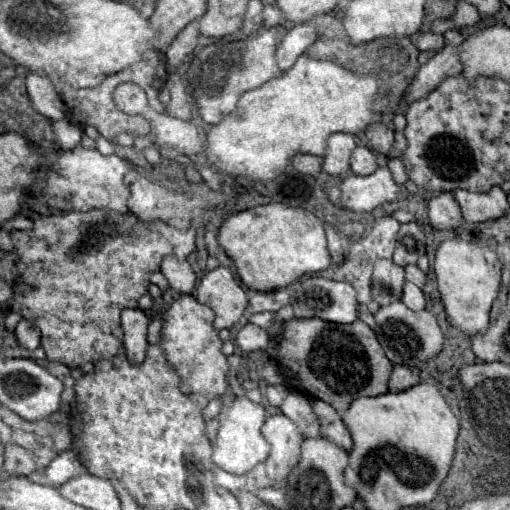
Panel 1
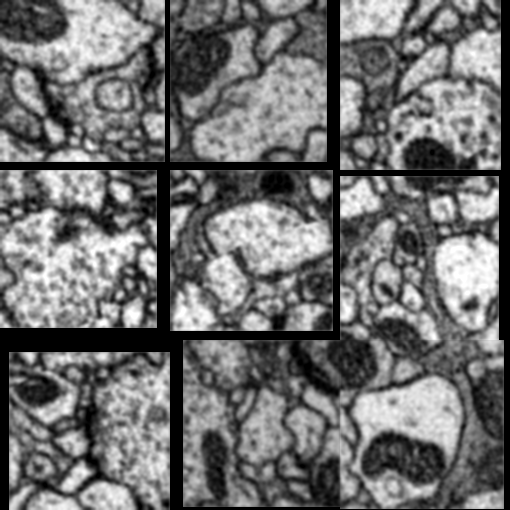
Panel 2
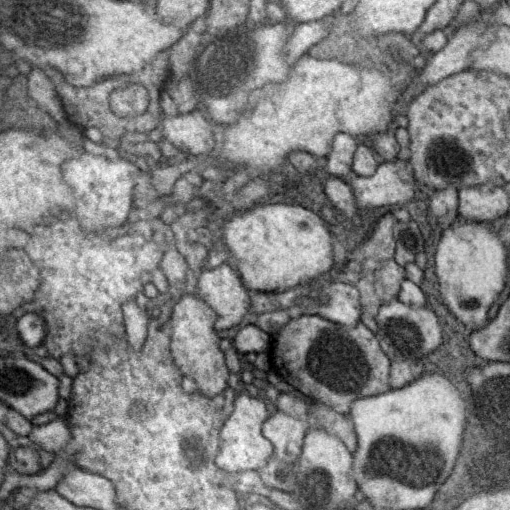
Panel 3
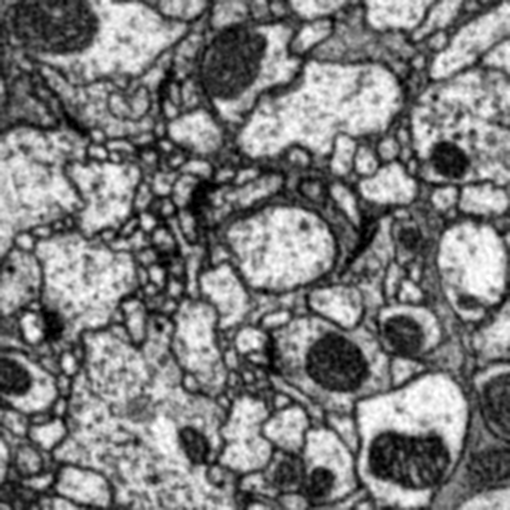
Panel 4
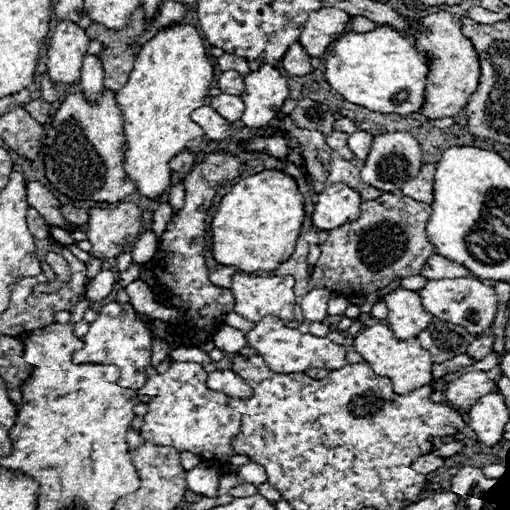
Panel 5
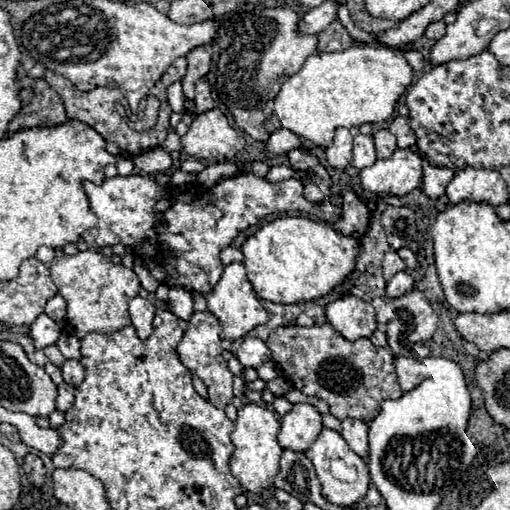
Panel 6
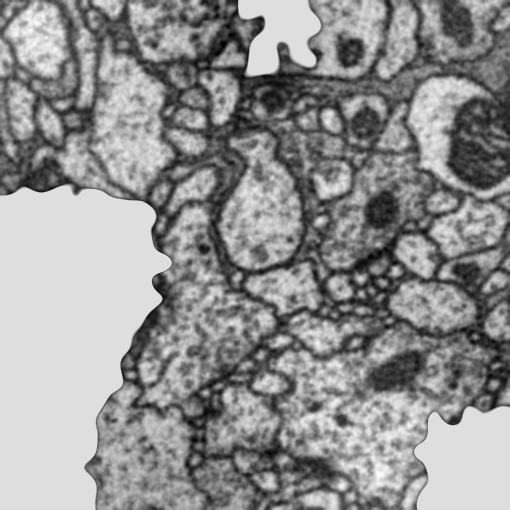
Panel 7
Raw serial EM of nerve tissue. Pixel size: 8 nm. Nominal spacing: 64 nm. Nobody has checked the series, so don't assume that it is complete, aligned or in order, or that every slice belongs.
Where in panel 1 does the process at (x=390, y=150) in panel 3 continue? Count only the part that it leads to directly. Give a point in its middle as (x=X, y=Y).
(x=379, y=137)

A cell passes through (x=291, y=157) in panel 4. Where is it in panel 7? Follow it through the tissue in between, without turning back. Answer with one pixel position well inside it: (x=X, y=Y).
(x=159, y=195)

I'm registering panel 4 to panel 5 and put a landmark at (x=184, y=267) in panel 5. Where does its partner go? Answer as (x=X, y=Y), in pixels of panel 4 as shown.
(x=209, y=211)

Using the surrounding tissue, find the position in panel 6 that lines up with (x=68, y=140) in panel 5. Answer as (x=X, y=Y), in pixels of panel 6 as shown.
(x=246, y=36)

